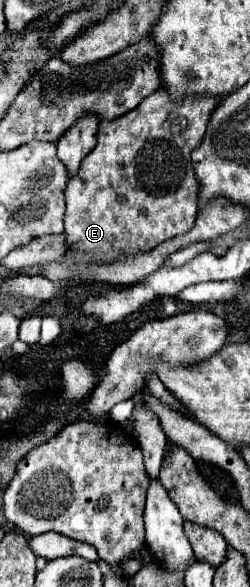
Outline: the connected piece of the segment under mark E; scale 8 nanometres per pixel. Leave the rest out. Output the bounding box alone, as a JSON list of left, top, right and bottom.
[64,88,222,260]

